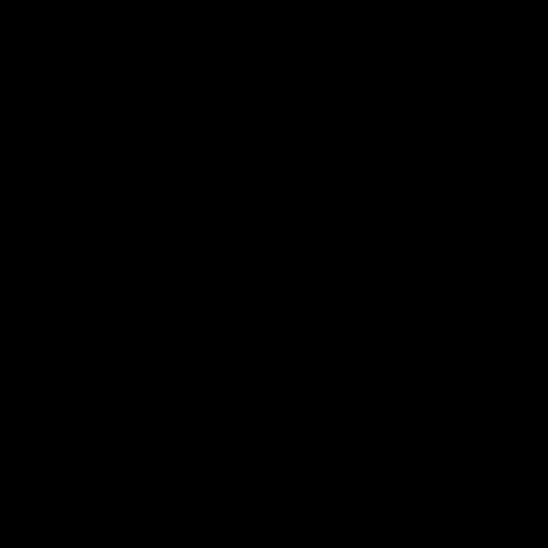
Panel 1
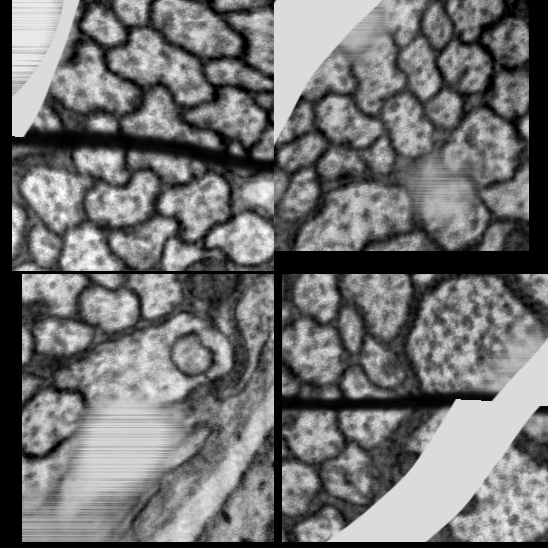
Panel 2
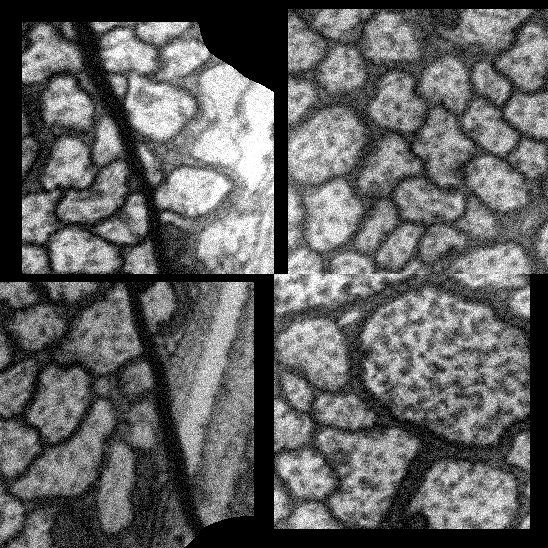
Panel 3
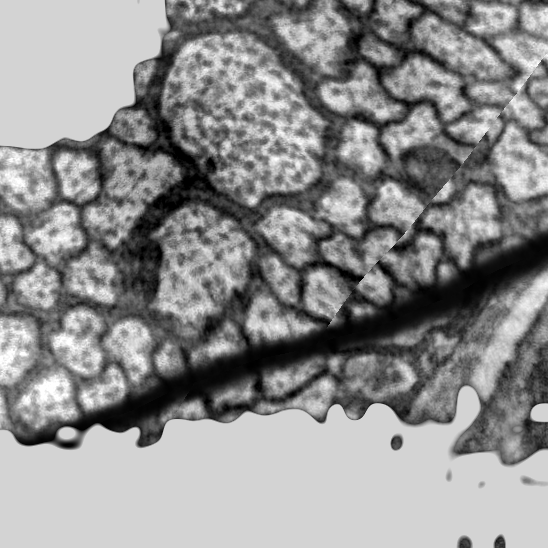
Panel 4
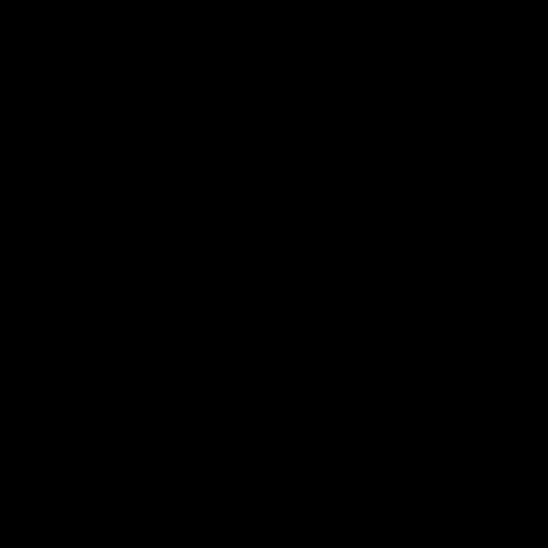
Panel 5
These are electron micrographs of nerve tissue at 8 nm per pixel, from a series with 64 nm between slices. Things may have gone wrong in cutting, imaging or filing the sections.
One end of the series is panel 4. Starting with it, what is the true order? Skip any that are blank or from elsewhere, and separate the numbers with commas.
4, 3, 2

